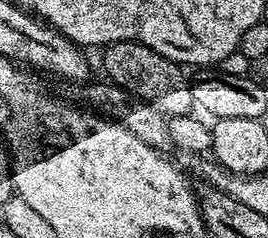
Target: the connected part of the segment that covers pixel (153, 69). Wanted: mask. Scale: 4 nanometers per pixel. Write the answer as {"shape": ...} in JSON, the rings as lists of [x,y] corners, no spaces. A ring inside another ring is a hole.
{"shape":[[[118,41],[103,48],[101,55],[104,55],[100,63],[104,66],[105,73],[108,74],[105,75],[107,82],[132,91],[154,109],[166,115],[187,115],[193,110],[194,100],[191,86],[176,72],[179,71],[178,65],[162,57],[162,53],[154,53],[154,49],[134,41]]]}

